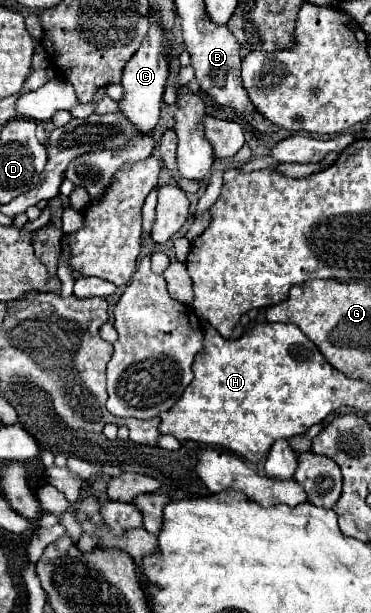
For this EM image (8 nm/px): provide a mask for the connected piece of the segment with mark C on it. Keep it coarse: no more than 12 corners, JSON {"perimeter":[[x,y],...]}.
{"perimeter":[[162,28],[122,72],[118,112],[138,130],[160,120],[166,88]]}

